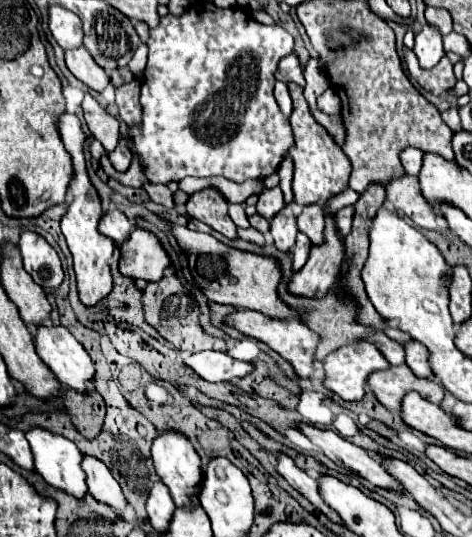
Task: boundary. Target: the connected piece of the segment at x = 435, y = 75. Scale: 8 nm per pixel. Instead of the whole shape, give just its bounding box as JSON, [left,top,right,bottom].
[403,47,455,95]

